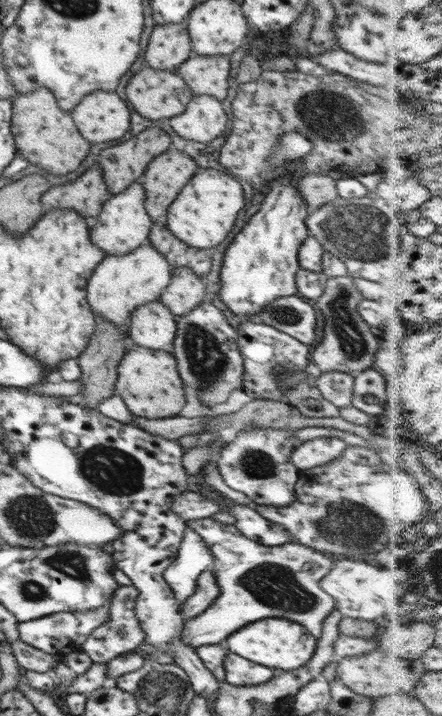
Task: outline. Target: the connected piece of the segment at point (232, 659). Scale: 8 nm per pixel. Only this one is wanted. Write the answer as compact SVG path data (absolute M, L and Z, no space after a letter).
M228 652L222 665L225 670L225 681L234 686L265 684L275 677L273 668L246 660L233 652Z

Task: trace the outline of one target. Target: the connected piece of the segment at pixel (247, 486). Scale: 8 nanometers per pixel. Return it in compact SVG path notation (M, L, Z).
M250 428L238 431L237 437L226 442L216 460L224 482L242 494L246 494L254 504L284 507L296 500L295 484L299 469L290 462L294 447L300 442L294 438L296 430L286 428Z

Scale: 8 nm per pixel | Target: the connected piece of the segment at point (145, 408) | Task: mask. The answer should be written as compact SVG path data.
M137 346L137 348L125 353L118 365L115 393L122 397L128 410L134 416L142 416L142 418L170 418L170 416L176 416L186 404L183 381L180 379L177 371L177 360L172 353Z

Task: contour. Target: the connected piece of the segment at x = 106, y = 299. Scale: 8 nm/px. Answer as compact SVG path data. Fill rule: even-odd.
M149 242L131 254L105 257L100 265L95 267L92 277L88 280L88 305L94 316L129 332L132 312L144 304L159 301L160 294L169 286L171 274L172 268L168 261Z

